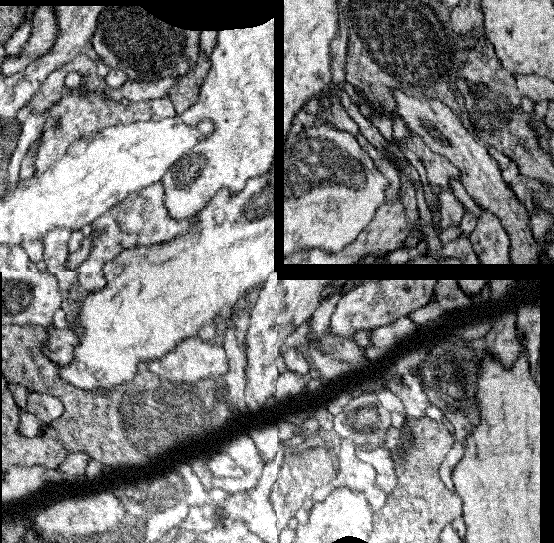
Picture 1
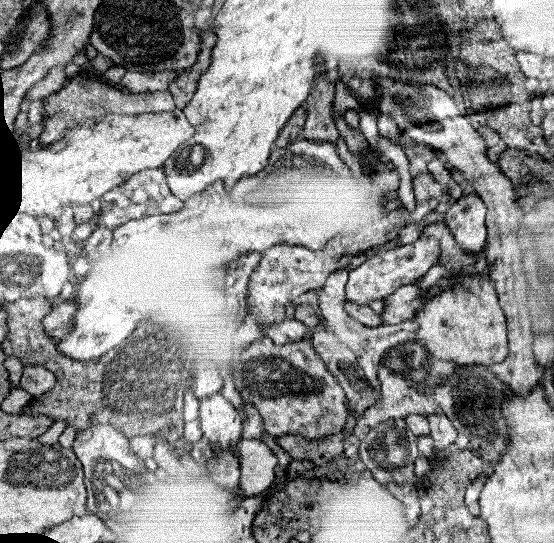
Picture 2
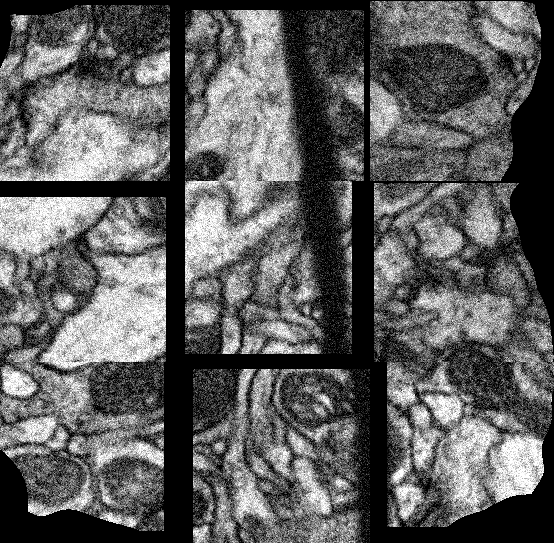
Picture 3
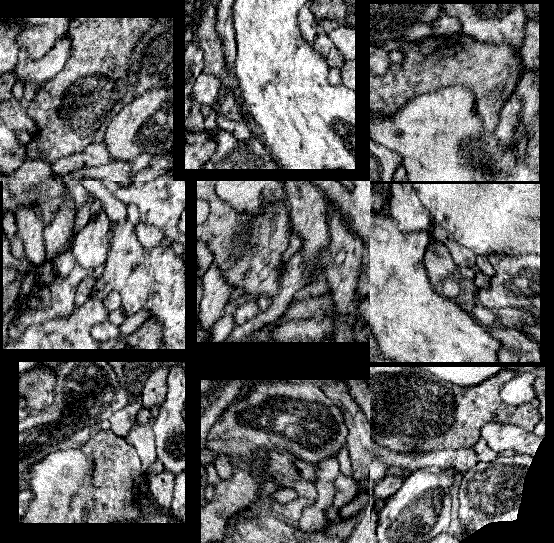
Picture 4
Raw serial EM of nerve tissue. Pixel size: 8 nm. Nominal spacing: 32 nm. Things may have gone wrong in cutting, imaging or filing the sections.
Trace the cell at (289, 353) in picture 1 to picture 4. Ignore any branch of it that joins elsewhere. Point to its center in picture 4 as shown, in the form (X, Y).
(246, 311)

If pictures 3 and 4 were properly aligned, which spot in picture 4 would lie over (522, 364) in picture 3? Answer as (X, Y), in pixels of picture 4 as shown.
(54, 395)

